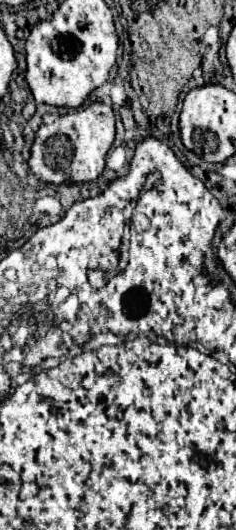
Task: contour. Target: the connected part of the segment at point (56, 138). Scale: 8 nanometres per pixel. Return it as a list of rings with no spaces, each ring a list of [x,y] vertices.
[[[93,103],[89,107],[67,111],[51,125],[41,125],[35,143],[31,147],[29,169],[43,183],[91,183],[105,169],[105,155],[115,139],[115,115],[105,103]]]

